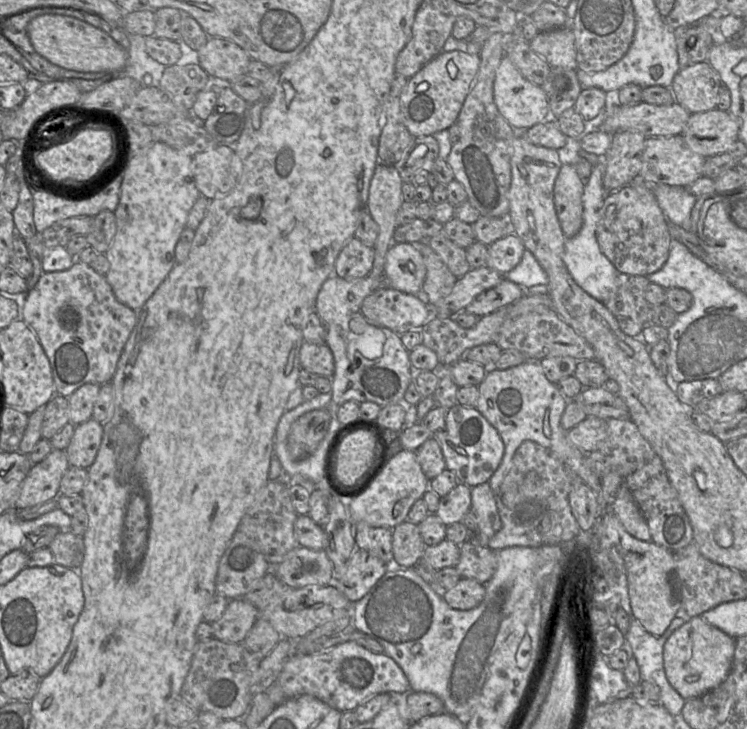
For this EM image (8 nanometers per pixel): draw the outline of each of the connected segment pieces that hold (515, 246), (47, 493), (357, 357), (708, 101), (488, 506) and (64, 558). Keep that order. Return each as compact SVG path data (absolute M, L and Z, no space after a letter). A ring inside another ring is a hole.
M509 234L488 246L487 266L505 275L520 262L525 249L516 234Z
M52 449L42 461L32 465L20 486L14 509L56 500L60 495L60 482L69 467L65 450Z
M331 275L322 285L316 299L315 312L320 317L326 331L325 343L334 357L335 371L332 376L332 405L342 405L353 400L358 403L370 401L381 407L404 403L405 392L413 382L413 372L409 351L401 341L401 336L392 330L370 321L361 311L363 300L372 293L370 276L360 279L344 279Z
M704 61L680 69L670 89L675 102L692 114L716 108L720 87L718 73Z
M489 482L471 488L471 509L478 518L478 531L473 534L481 545L488 544L489 540L501 529L495 494Z
M71 530L57 534L48 547L53 554L54 563L71 569L79 569L84 558L84 542Z

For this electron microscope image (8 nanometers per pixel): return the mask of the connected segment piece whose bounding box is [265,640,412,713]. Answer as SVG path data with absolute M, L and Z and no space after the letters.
M343 640L328 651L291 654L265 693L276 707L289 699L311 695L343 713L354 711L367 699L381 693L403 697L411 691L407 676L391 657L373 653L353 640Z

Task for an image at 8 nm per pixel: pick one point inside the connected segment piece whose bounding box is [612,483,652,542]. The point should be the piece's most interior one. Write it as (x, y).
(624, 506)

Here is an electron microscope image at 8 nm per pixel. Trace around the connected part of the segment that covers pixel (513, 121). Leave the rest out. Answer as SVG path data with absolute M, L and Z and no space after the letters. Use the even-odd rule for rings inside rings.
M505 55L496 71L494 101L498 111L517 131L524 131L550 117L550 108L545 91L541 86L527 80Z

